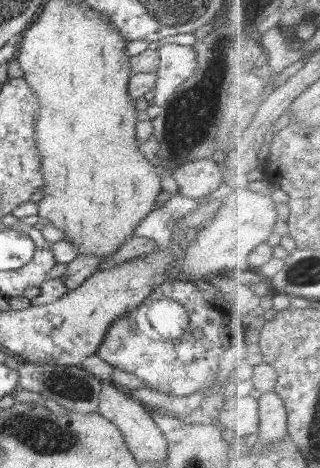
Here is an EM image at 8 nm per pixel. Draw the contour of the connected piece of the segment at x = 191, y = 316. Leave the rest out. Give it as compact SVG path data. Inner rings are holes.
M172 277L158 286L142 304L114 320L97 355L110 366L135 374L150 389L168 396L209 391L220 400L229 379L218 373L218 355L233 344L230 321L237 312L204 299L194 283ZM196 330L201 330L202 336L196 338Z

